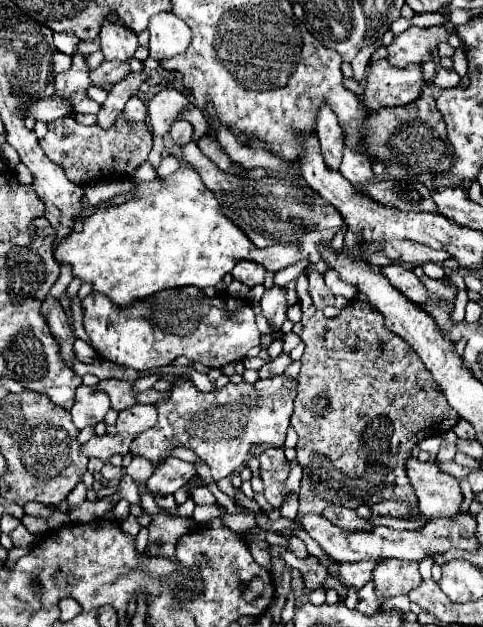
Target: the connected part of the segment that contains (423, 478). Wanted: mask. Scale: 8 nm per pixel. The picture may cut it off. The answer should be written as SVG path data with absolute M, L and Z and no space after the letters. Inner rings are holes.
M409 456L405 470L415 488L421 514L427 518L451 518L459 514L463 500L459 482L451 474L443 472L437 462L419 462Z

